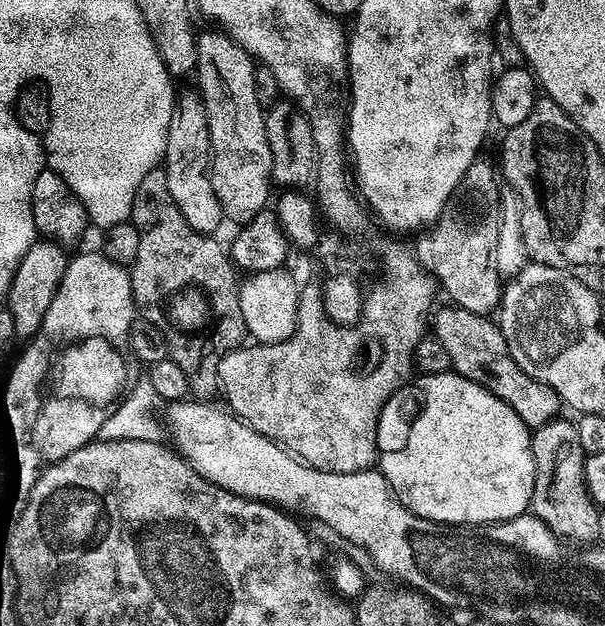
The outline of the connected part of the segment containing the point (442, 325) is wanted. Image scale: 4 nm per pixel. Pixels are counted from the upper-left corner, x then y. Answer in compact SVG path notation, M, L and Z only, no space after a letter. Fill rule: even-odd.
M454 305L446 306L436 315L434 312L433 331L435 327L435 335L456 375L492 391L498 399L505 401L505 405L515 410L517 417L527 422L528 428L539 427L560 414L561 404L553 391L529 377L529 373L513 361L509 345L505 345L505 337L494 318L469 313L469 309Z

